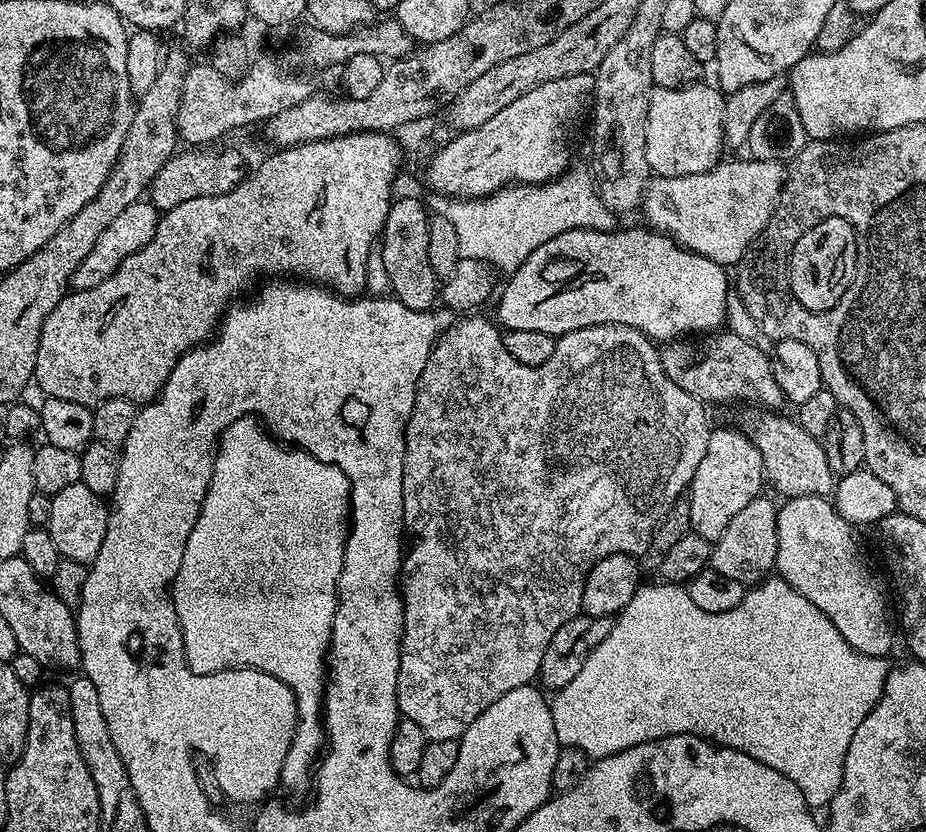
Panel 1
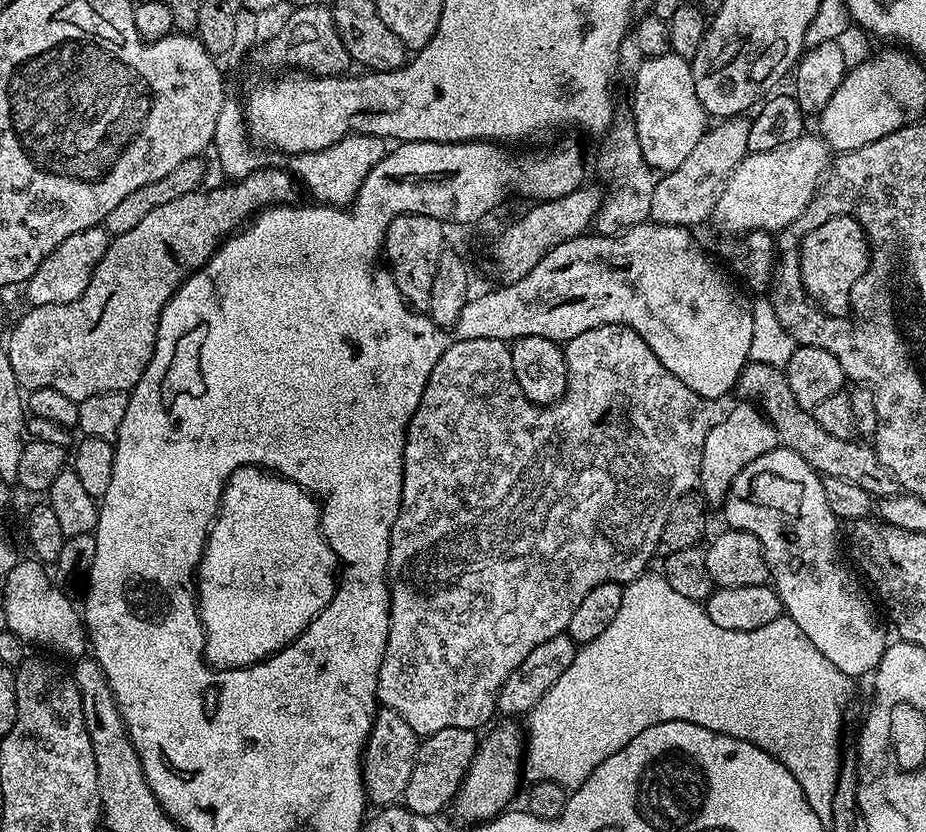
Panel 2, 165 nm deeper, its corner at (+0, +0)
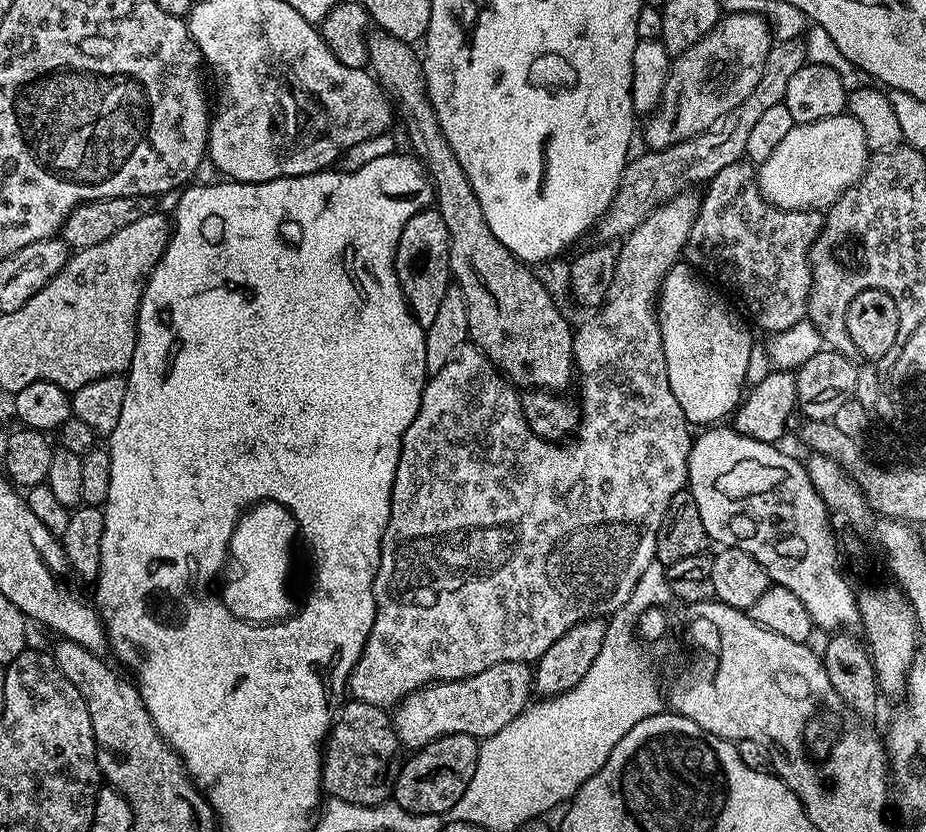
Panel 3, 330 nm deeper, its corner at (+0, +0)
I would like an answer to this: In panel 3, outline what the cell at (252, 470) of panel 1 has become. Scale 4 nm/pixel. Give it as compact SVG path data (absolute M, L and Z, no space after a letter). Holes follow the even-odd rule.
M272 500L253 504L240 517L228 547L231 563L236 563L236 569L222 584L224 605L240 620L253 624L280 622L293 611L288 571L292 568L292 539L295 541L297 536L296 519L290 510Z

